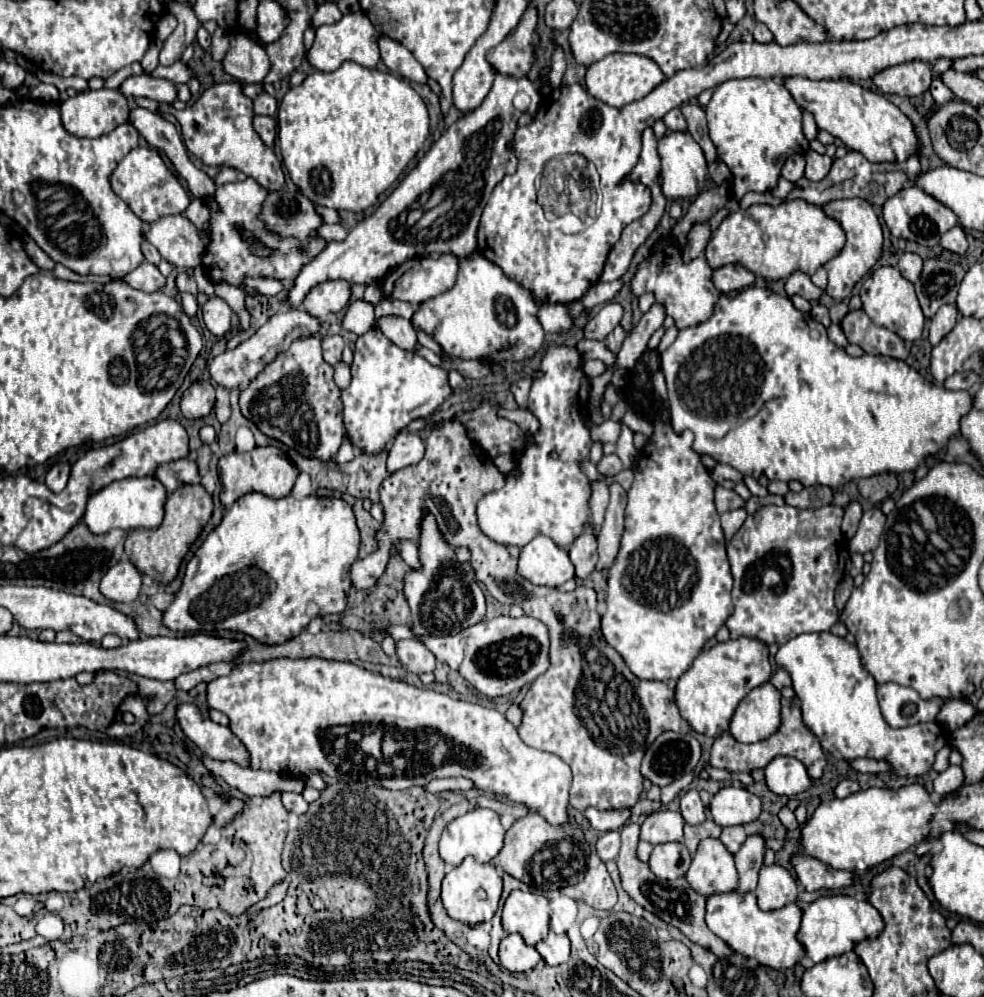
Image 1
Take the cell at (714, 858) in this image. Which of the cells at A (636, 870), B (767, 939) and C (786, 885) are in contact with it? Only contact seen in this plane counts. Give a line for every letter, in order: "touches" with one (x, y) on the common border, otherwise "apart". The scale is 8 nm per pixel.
A: touches (693, 888)
B: touches (721, 892)
C: apart

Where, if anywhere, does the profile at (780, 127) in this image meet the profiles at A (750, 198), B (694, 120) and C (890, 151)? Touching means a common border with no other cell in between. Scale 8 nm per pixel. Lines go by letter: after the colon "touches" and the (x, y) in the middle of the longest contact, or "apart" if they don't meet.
A: touches (753, 191)
B: touches (714, 145)
C: touches (792, 96)

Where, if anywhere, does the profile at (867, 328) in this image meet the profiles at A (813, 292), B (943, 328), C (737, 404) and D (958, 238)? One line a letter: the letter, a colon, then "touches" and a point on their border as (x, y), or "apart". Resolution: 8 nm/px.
A: apart
B: apart
C: touches (887, 356)
D: apart

